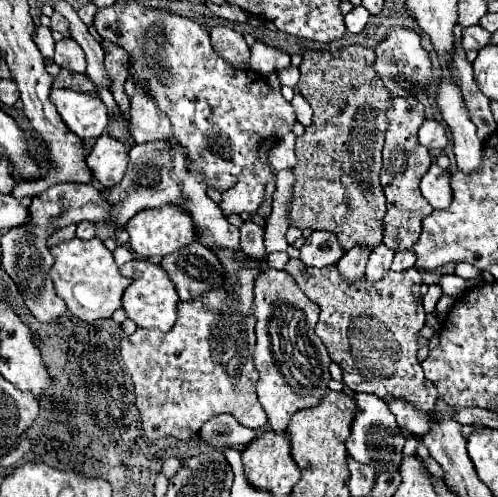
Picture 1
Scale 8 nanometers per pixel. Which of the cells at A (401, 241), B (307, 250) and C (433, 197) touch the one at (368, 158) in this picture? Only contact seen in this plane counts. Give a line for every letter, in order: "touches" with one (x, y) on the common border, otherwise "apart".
A: touches (381, 168)
B: touches (334, 234)
C: apart

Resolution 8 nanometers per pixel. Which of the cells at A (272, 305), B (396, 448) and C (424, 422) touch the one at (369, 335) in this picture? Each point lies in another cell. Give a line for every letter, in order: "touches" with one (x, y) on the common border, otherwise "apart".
A: touches (318, 313)
B: touches (372, 393)
C: touches (411, 403)

